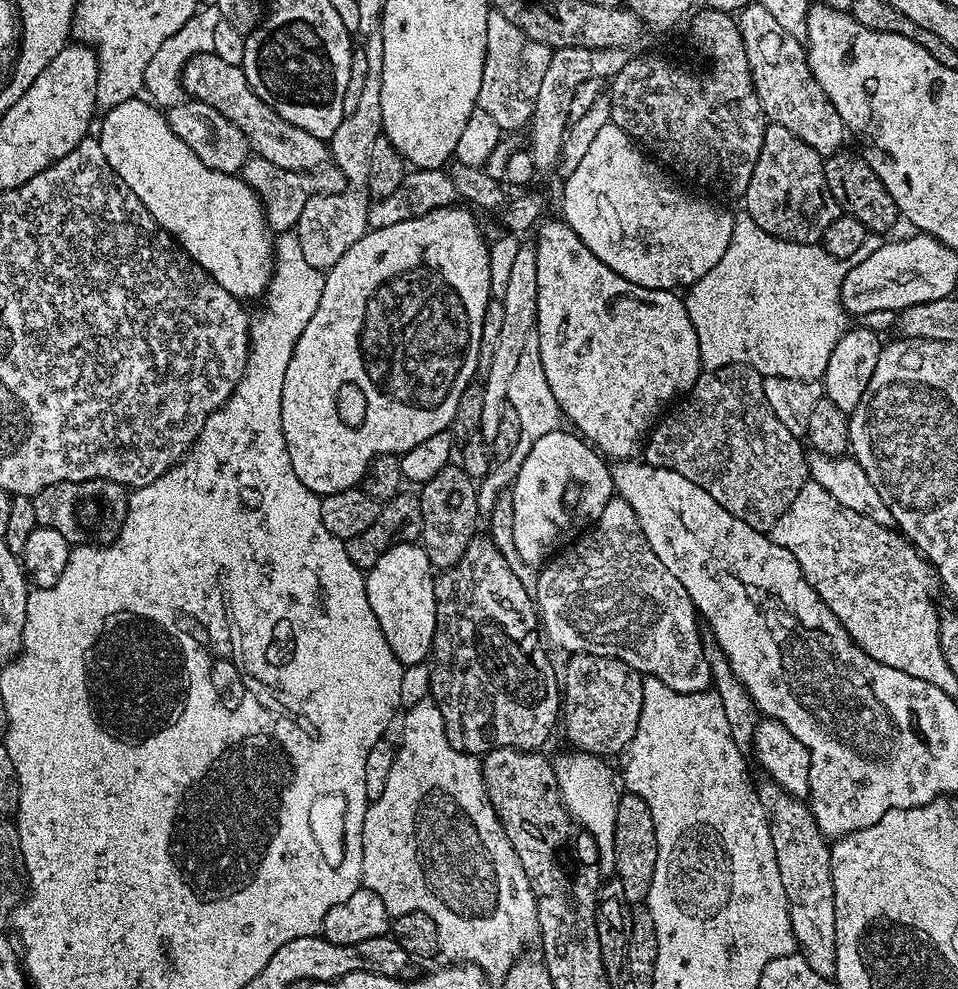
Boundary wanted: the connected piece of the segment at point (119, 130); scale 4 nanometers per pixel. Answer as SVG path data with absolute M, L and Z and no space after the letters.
M147 99L127 100L107 109L103 115L98 133L102 154L106 154L106 162L110 162L117 178L140 199L146 210L150 210L156 225L165 228L185 254L202 266L204 272L210 273L222 290L241 302L249 302L255 296L263 297L272 281L274 240L256 192L250 190L239 175L215 172L201 162L198 154L170 130L167 115Z

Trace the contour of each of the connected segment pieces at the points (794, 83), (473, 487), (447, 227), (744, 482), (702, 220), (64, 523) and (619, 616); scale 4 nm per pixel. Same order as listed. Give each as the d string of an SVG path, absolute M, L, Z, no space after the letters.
M753 2L738 13L738 23L740 25L740 37L746 50L746 62L750 66L750 74L754 82L754 90L758 94L758 102L762 106L765 117L774 117L774 123L778 126L786 126L790 134L802 138L806 146L810 146L819 156L829 157L845 147L844 136L846 129L838 110L826 98L822 86L814 78L814 74L808 65L808 53L801 37L790 34L780 25L779 22L766 10L763 2Z
M449 464L436 476L421 485L418 492L422 506L422 534L424 553L430 558L433 569L443 570L454 566L466 552L466 546L478 535L476 522L480 520L477 508L477 483L461 465Z
M460 207L439 208L410 222L372 228L362 238L358 238L358 242L354 242L354 246L350 246L350 250L346 250L342 258L338 258L334 267L327 269L318 310L314 310L314 318L310 318L306 330L302 330L294 346L290 366L286 366L286 378L282 382L282 434L286 438L286 450L290 454L290 466L294 466L298 482L302 482L302 486L306 486L321 498L338 490L357 487L364 479L364 471L368 464L376 456L391 452L403 454L439 431L449 430L454 410L458 410L458 398L462 398L462 390L466 390L466 386L473 383L477 375L476 363L482 322L487 304L492 300L489 241L484 240L475 218Z
M727 364L701 371L691 390L652 429L642 449L642 460L655 468L674 470L682 474L682 478L690 478L690 482L702 486L718 506L730 510L734 518L742 518L755 532L767 533L773 522L788 512L790 502L798 498L798 490L802 490L810 478L808 456L803 447L801 437L790 434L790 430L778 422L774 410L770 410L760 372L750 364Z
M618 125L602 126L578 170L563 181L562 219L598 258L602 258L602 262L606 262L606 266L610 266L610 270L622 274L622 278L647 288L684 290L718 266L718 258L722 258L726 246L730 246L734 216L700 196L691 196L675 188L670 181L664 180L663 174L661 165L649 159Z
M83 480L82 482L58 482L54 486L46 486L38 495L32 497L34 502L34 518L37 525L50 530L58 530L62 538L75 546L95 542L101 546L112 543L117 534L124 528L128 513L128 492L125 485L115 484L112 480Z
M619 498L606 502L606 510L602 510L595 525L539 569L534 583L534 603L549 645L557 644L568 654L589 652L620 660L627 668L661 680L675 692L709 691L712 667L708 664L706 644L700 641L702 624L696 608L682 582L678 582L678 578L658 562L654 550L650 550L650 542L646 542L646 534L642 534L638 514L634 514L630 502Z

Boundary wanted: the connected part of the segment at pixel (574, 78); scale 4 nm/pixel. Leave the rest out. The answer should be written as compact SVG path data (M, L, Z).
M557 48L550 58L550 66L546 66L546 74L542 77L542 87L538 89L538 98L534 102L531 127L552 128L553 145L564 141L564 132L568 129L570 98L574 98L574 90L589 78L607 81L618 74L622 66L630 59L627 48Z

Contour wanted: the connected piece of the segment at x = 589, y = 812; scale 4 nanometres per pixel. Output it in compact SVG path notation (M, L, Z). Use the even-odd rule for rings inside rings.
M568 750L560 757L552 760L552 768L556 771L556 781L560 787L560 797L564 809L569 812L573 821L583 831L589 832L594 838L596 849L600 855L600 871L612 874L616 871L614 862L614 826L618 818L618 802L621 793L616 792L618 780L612 777L612 768L607 759L602 756L592 756L589 752Z

